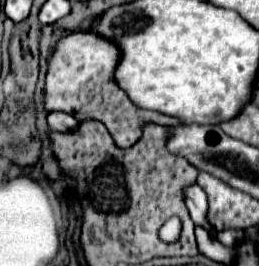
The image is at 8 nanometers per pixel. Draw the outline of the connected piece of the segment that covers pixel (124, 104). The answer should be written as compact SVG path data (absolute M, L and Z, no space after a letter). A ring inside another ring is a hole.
M71 33L63 37L49 61L47 87L45 87L45 109L47 111L65 111L73 117L87 121L97 119L107 125L115 143L123 149L131 147L141 139L141 131L147 123L157 123L165 127L179 127L181 121L157 111L143 111L137 107L125 91L115 83L115 69L121 61L121 49L117 43L97 35L97 33ZM139 113L139 125L137 125Z

